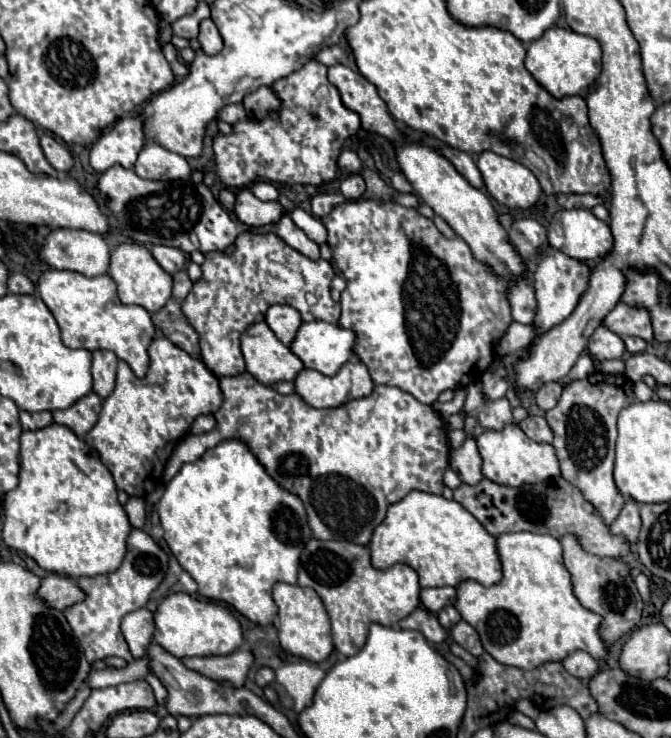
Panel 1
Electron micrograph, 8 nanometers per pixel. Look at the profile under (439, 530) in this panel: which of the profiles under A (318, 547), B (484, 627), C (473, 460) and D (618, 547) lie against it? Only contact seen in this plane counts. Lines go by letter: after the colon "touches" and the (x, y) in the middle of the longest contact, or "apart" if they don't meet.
A: touches (393, 565)
B: touches (500, 568)
C: apart
D: touches (474, 517)

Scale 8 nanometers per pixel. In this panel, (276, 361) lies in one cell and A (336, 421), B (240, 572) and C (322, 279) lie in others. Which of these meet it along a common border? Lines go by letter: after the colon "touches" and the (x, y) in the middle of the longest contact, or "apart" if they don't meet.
A: touches (256, 379)
B: apart
C: touches (239, 342)

